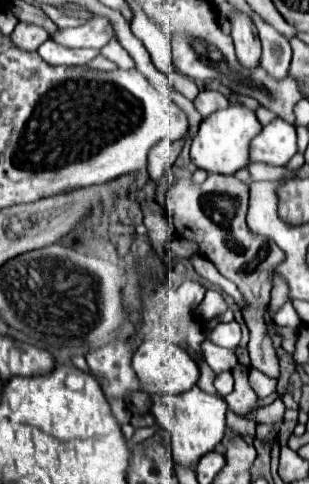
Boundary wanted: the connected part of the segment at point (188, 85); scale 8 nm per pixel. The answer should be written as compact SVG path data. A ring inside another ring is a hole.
M174 74L174 78L172 78L172 82L174 82L174 86L176 86L176 90L178 92L182 92L188 100L196 100L196 94L198 94L198 86L194 84L194 80L192 78L188 78L188 76L184 76L184 74Z

